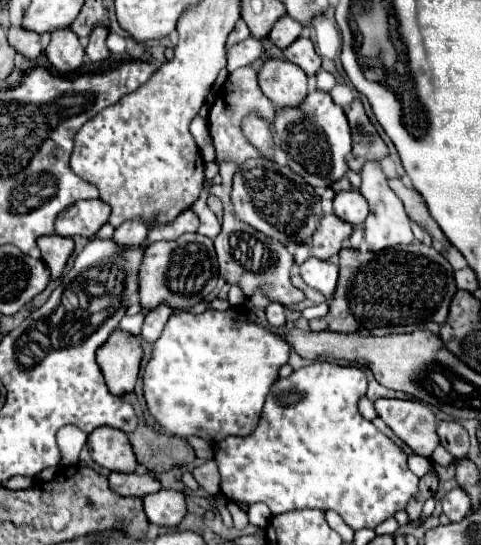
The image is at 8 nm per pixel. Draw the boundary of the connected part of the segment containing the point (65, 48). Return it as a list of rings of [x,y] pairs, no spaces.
[[[71,29],[53,31],[45,55],[59,73],[77,71],[85,59],[85,51],[79,43],[79,37]]]

